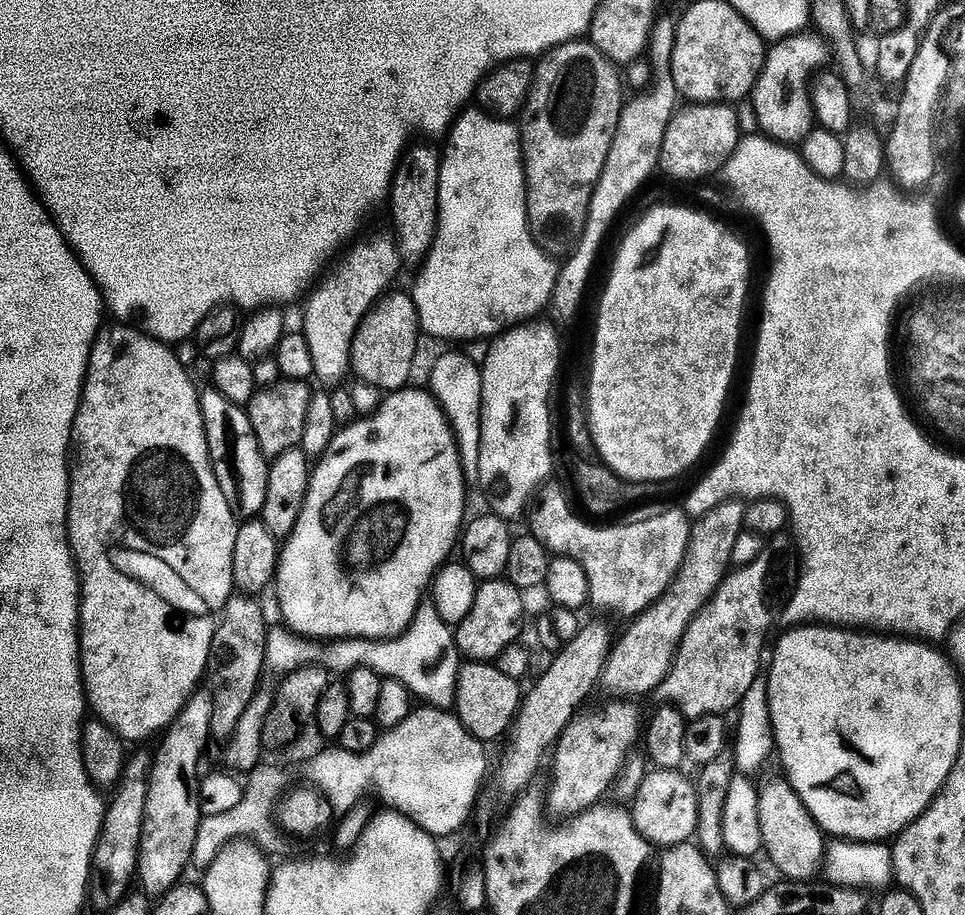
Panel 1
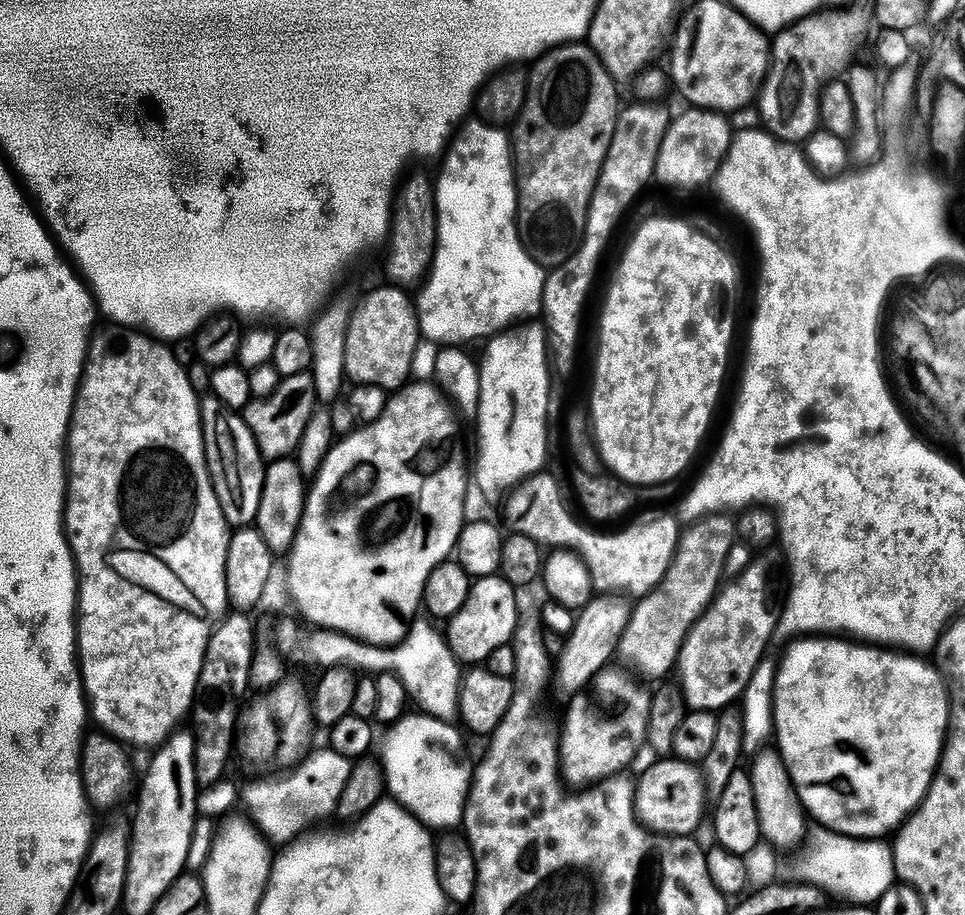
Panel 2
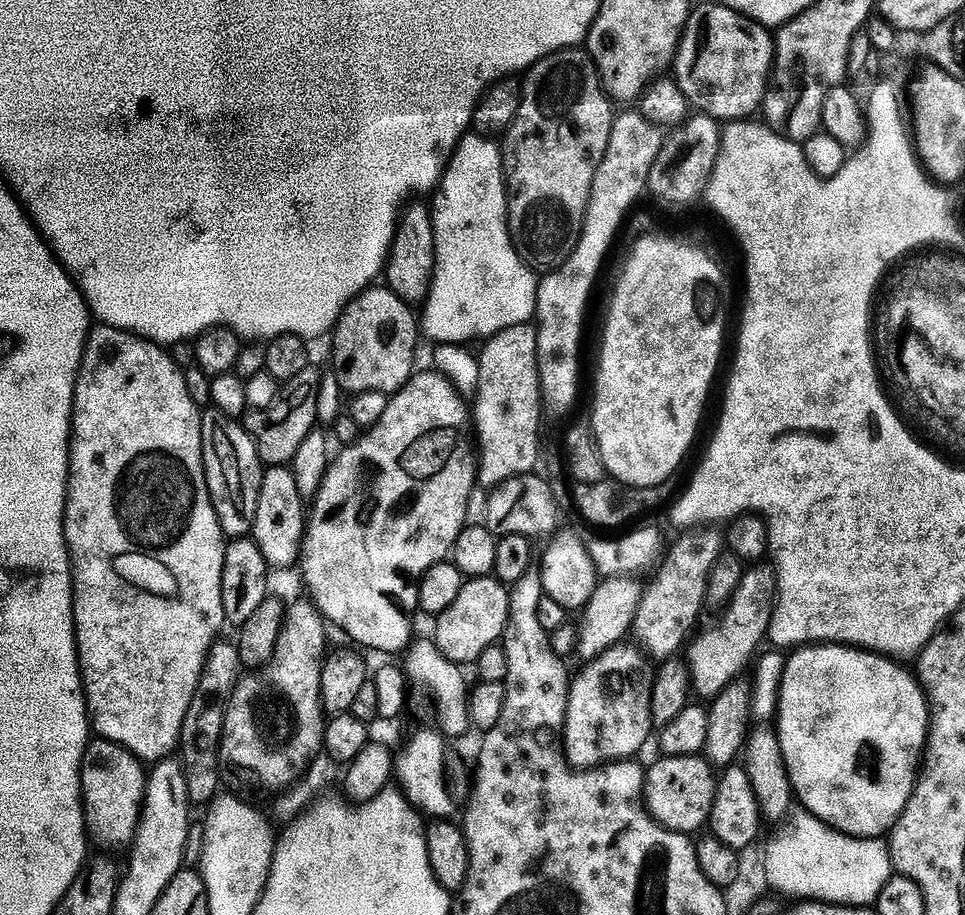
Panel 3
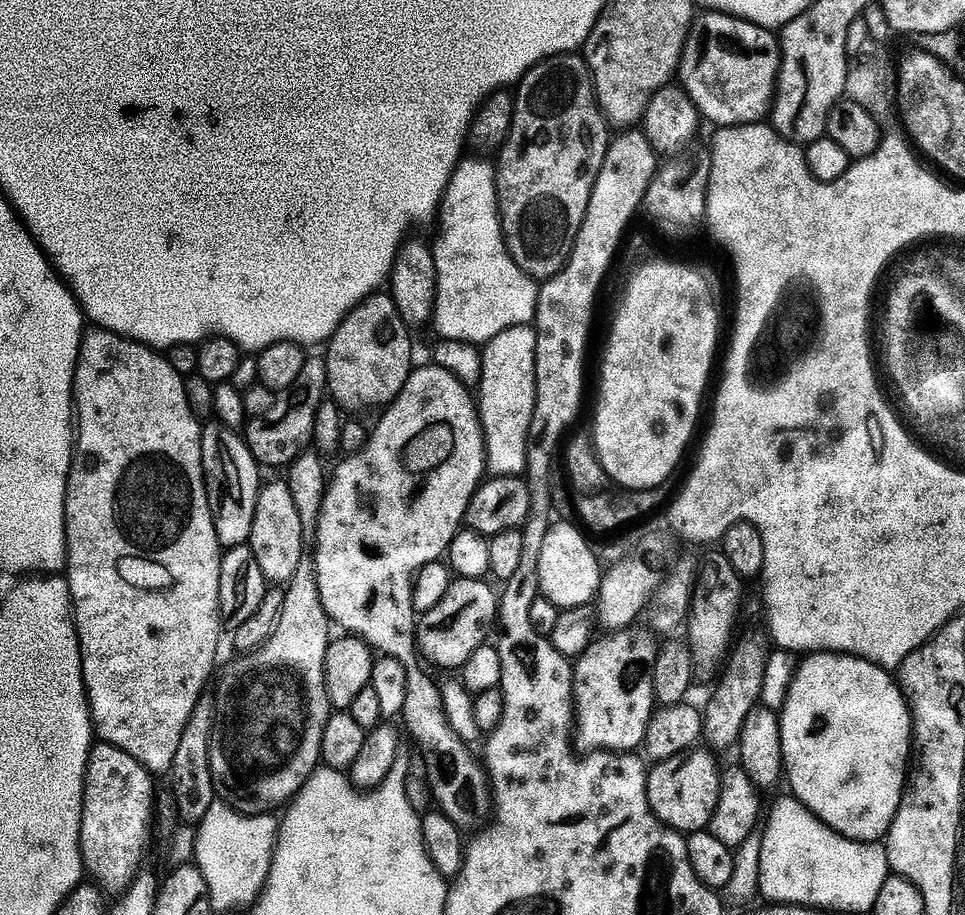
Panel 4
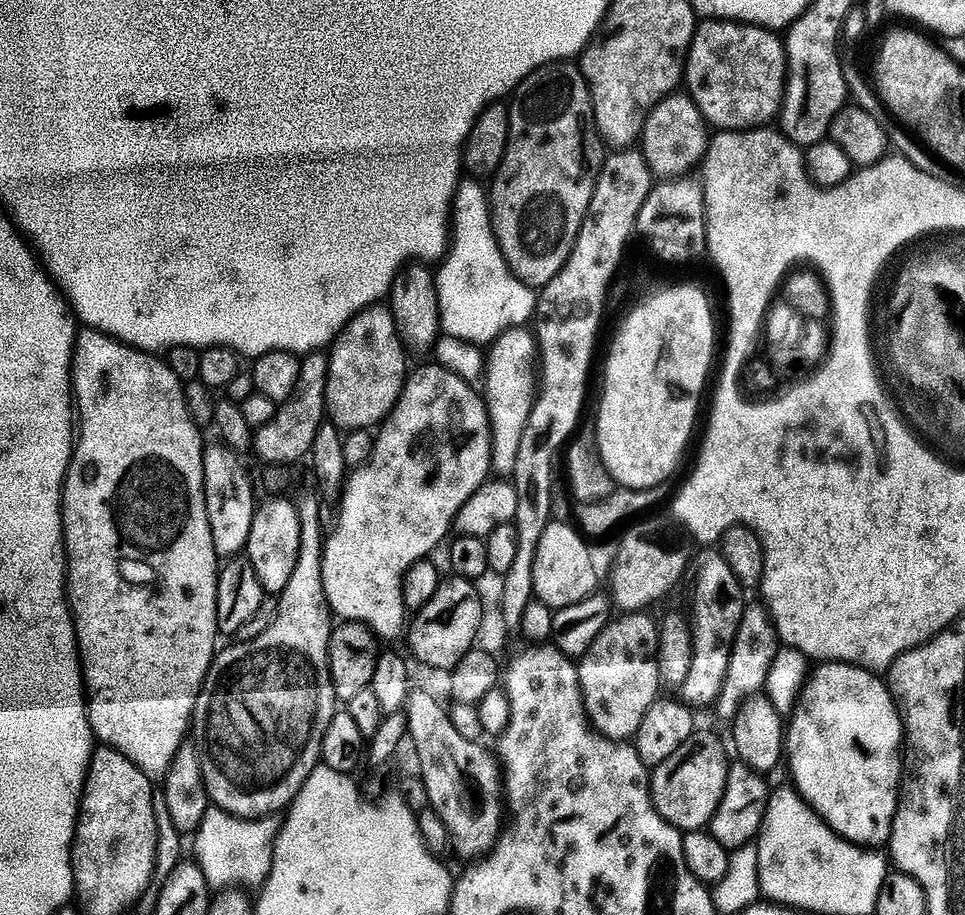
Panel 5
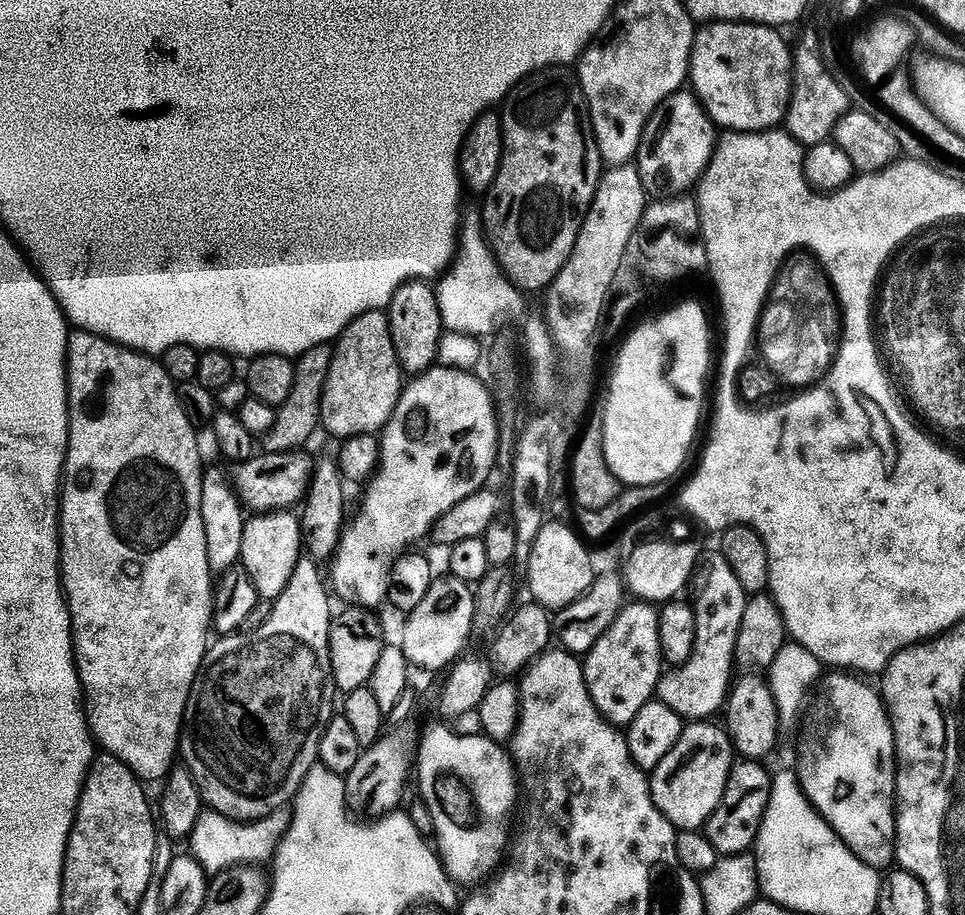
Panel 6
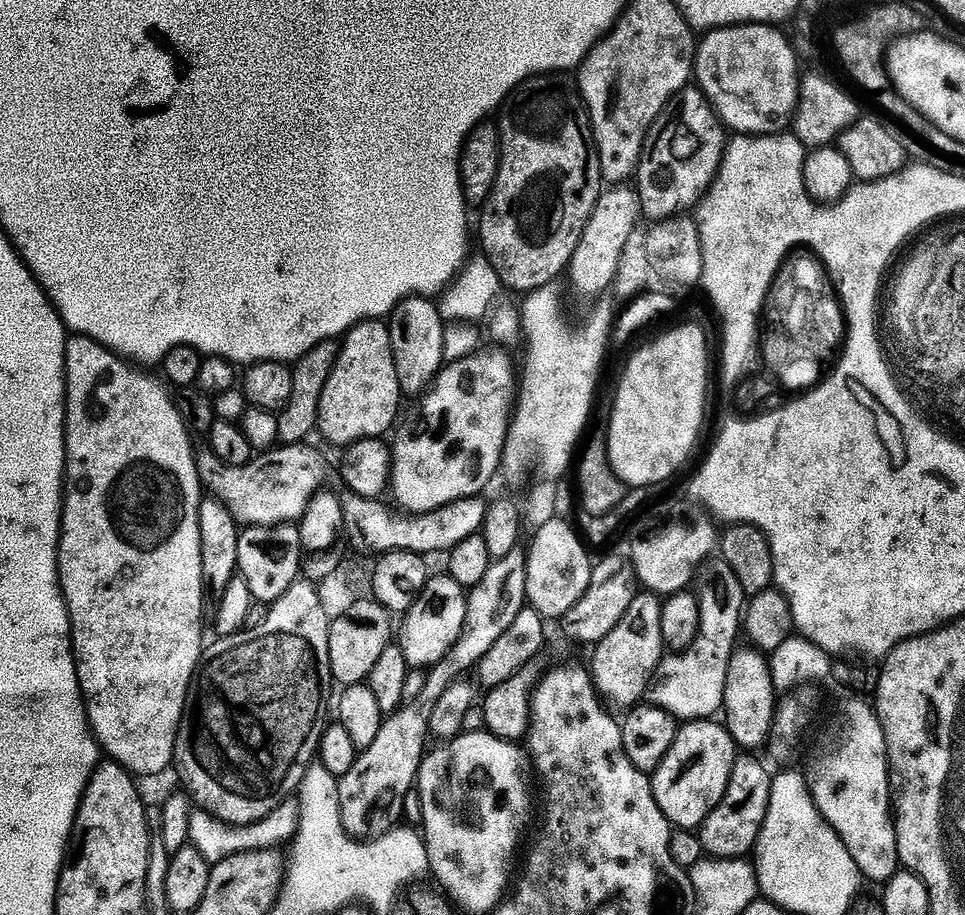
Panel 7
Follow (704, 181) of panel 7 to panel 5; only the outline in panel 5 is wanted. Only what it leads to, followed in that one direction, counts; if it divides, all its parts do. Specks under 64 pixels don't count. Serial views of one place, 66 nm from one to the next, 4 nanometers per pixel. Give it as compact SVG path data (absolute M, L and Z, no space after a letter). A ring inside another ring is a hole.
M673 94L660 101L648 115L642 133L642 155L657 181L676 182L686 177L684 175L695 164L697 167L703 161L708 154L709 143L710 128L698 105L687 94Z

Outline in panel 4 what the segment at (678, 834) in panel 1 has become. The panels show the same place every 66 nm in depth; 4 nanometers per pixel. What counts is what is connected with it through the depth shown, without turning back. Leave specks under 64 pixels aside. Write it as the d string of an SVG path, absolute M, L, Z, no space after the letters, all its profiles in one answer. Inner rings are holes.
M700 746L691 752L683 752L669 760L661 760L648 773L648 801L652 813L659 820L676 829L681 834L703 832L712 823L712 816L720 801L720 787L722 785L722 767L716 761L717 753L707 747Z

